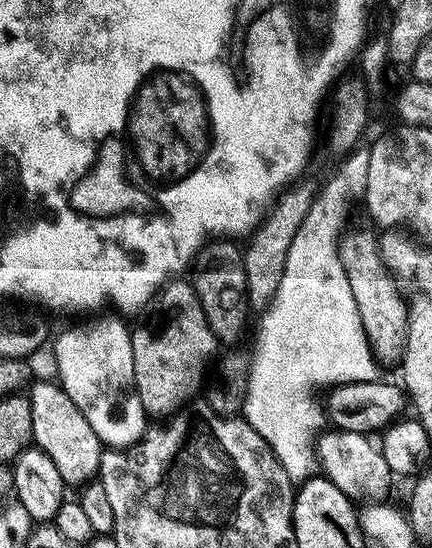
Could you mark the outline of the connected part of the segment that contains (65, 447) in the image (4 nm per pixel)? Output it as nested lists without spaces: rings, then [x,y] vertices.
[[[51,380],[52,382],[37,381],[30,386],[32,389],[29,389],[33,407],[34,444],[41,451],[45,451],[45,455],[49,455],[49,459],[53,459],[57,471],[61,471],[64,486],[82,486],[98,474],[99,460],[105,446],[102,441],[97,439],[97,431],[93,431],[93,427],[89,427],[89,419],[85,419],[85,415],[81,415],[81,411],[77,411],[77,403],[73,403],[73,399],[69,399],[69,395],[64,391],[62,385],[54,380]]]

